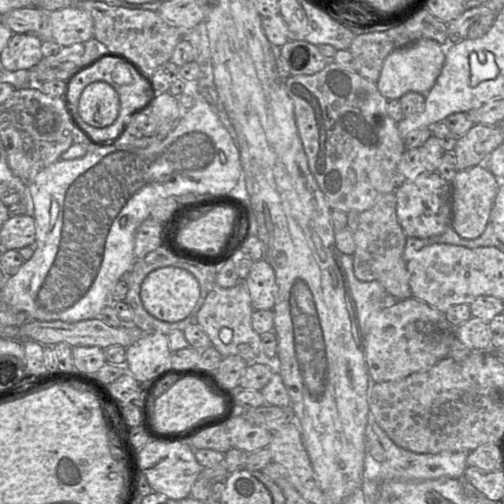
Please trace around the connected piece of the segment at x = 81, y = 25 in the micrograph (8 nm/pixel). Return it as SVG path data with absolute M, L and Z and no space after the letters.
M79 7L46 12L44 26L35 34L40 40L67 47L93 38L94 21L89 12Z

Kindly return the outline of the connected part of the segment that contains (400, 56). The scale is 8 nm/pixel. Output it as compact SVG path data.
M421 40L391 52L384 60L376 82L382 96L388 100L399 100L409 92L426 94L435 84L446 57L446 44L434 40Z

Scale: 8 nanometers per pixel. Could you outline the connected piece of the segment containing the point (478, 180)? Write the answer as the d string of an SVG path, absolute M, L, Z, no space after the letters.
M483 166L458 171L451 181L452 217L450 226L462 238L478 238L487 228L501 180Z

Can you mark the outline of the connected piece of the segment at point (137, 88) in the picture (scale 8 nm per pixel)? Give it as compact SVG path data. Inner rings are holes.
M101 59L83 68L77 75L67 81L67 93L64 100L67 104L73 124L85 133L88 138L93 141L110 139L117 142L117 139L122 135L125 127L129 123L131 116L144 109L155 95L156 93L153 90L150 80L141 78L133 68L122 63L114 63L108 59ZM93 82L105 82L111 85L119 96L119 115L113 124L104 128L95 128L86 124L81 120L78 114L79 97L83 89Z

